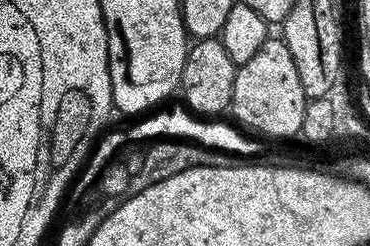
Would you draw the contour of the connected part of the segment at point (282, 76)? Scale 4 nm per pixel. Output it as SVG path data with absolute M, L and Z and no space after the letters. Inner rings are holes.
M265 39L259 53L255 53L251 61L238 66L231 115L243 126L265 135L278 135L281 139L296 136L303 125L306 102L303 85L299 85L299 69L295 69L291 49L287 49L284 39Z

